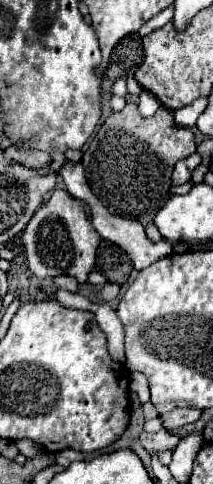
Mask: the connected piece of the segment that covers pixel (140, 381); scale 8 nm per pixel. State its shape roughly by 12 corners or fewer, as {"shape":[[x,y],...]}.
{"shape":[[130,373],[130,389],[138,391],[140,403],[150,401],[148,379]]}

